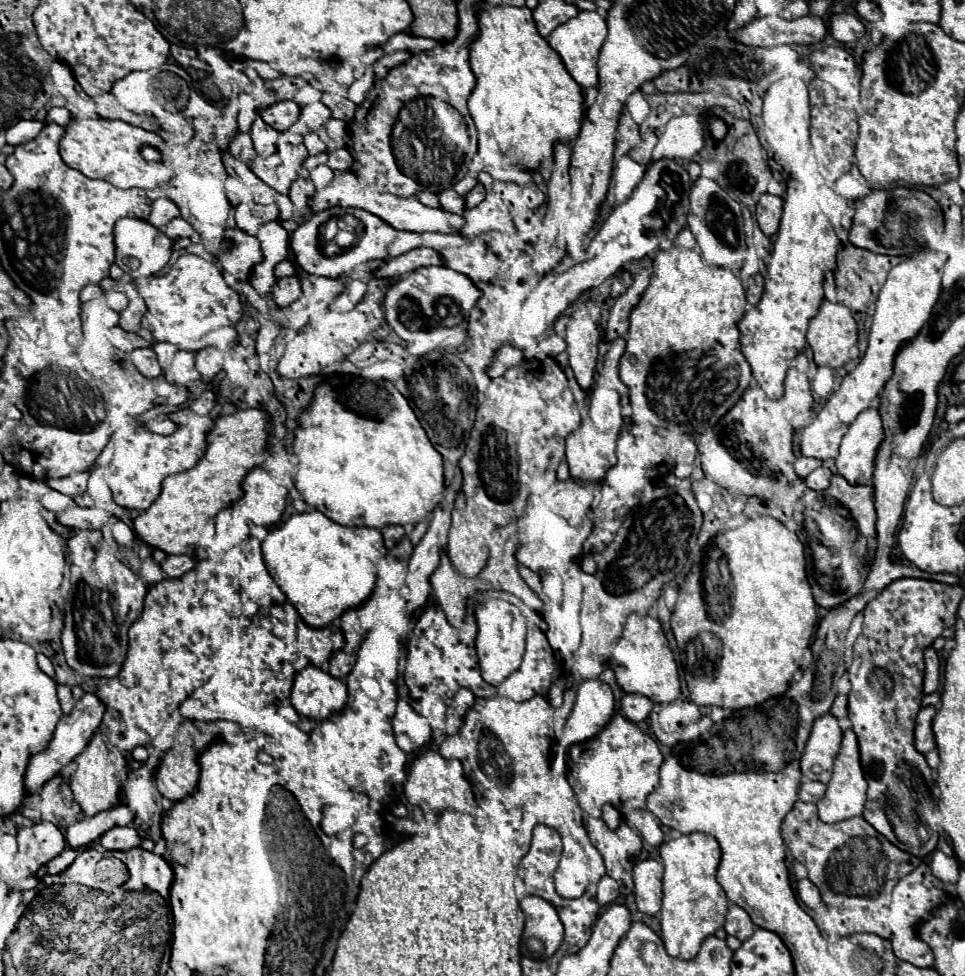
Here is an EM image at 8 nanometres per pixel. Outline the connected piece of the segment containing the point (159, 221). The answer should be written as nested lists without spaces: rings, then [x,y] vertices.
[[[167,196],[165,198],[159,198],[151,204],[151,214],[147,218],[147,222],[155,228],[161,228],[165,226],[169,220],[173,220],[175,216],[179,216],[179,208],[173,200],[169,200]]]

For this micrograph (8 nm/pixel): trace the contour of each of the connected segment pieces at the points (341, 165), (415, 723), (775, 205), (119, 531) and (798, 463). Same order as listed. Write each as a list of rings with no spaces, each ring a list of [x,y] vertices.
[[[347,148],[329,150],[327,156],[329,156],[327,166],[333,168],[333,170],[349,170],[353,166],[353,156],[351,156],[351,152]]]
[[[399,702],[397,714],[393,718],[393,732],[397,746],[403,748],[405,752],[413,752],[415,748],[423,746],[429,740],[431,726],[427,718],[413,712],[407,702]]]
[[[763,194],[761,202],[757,206],[757,222],[765,236],[773,236],[779,230],[779,218],[783,212],[783,198]]]
[[[117,520],[117,522],[111,524],[111,532],[113,532],[113,536],[115,536],[121,544],[131,544],[131,540],[133,540],[131,528],[125,526],[121,520]]]
[[[799,456],[793,464],[793,470],[795,470],[797,478],[801,478],[801,480],[807,478],[815,468],[819,468],[819,462],[813,460],[813,458],[805,458],[805,456]]]

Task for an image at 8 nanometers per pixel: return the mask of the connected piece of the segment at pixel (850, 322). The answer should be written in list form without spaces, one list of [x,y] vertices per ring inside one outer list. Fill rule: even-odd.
[[[823,300],[819,312],[809,320],[805,340],[819,366],[843,366],[849,360],[849,350],[857,342],[857,324],[851,310],[841,302]]]

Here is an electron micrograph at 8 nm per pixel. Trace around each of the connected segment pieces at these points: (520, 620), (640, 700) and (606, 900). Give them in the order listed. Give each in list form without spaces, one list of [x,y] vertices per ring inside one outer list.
[[[489,600],[489,602],[475,606],[475,622],[477,622],[475,650],[477,650],[477,660],[479,660],[479,672],[485,682],[497,686],[523,660],[525,632],[527,632],[525,616],[517,610],[517,606],[505,600]]]
[[[623,694],[623,698],[621,698],[621,710],[633,722],[645,720],[649,716],[651,708],[653,708],[653,702],[649,698],[645,698],[645,696]]]
[[[603,876],[599,882],[599,894],[597,894],[599,906],[607,908],[607,906],[615,904],[617,898],[619,898],[619,884],[611,876]]]

